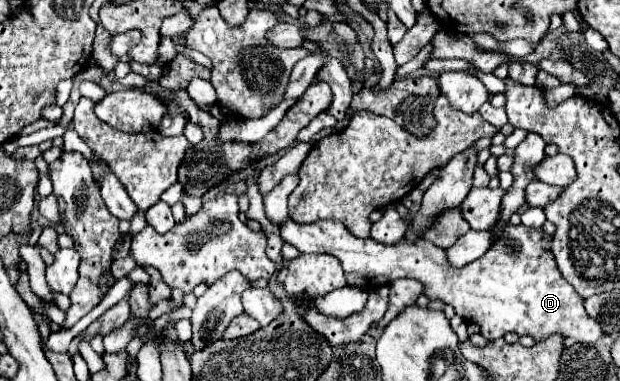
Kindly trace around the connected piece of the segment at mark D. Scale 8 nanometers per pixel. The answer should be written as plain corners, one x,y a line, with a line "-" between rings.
333,219
315,225
295,221
283,223
281,237
301,253
335,255
345,269
347,285
359,289
373,289
389,285
401,277
413,277
425,285
425,295
453,305
457,315
477,323
481,335
489,341
503,337
507,331
513,331
519,337
531,335
535,341
559,333
579,343
595,343
603,335
599,323
587,315
583,297
573,291
573,285
567,283
557,269
557,261
551,253
551,235
543,229
531,229
525,225
515,227
509,223
495,239
493,247
481,259
465,267
453,267
447,261
445,249
427,239
401,239
395,245
385,245
375,239
359,239
351,235
343,223

